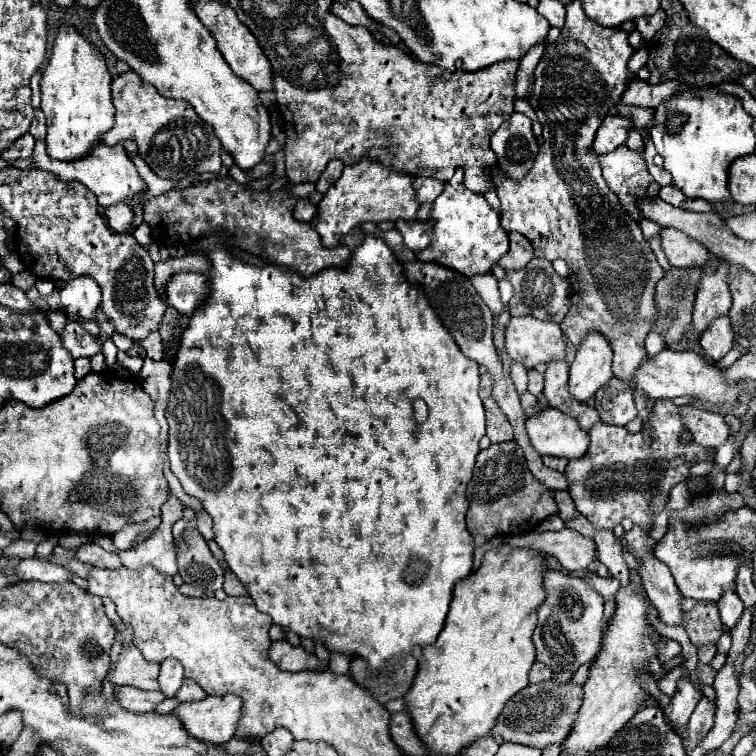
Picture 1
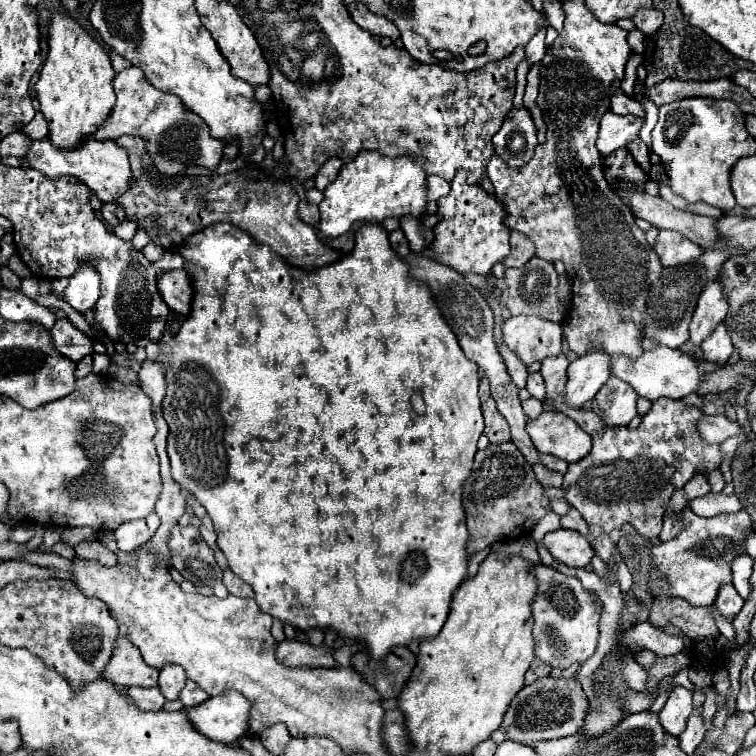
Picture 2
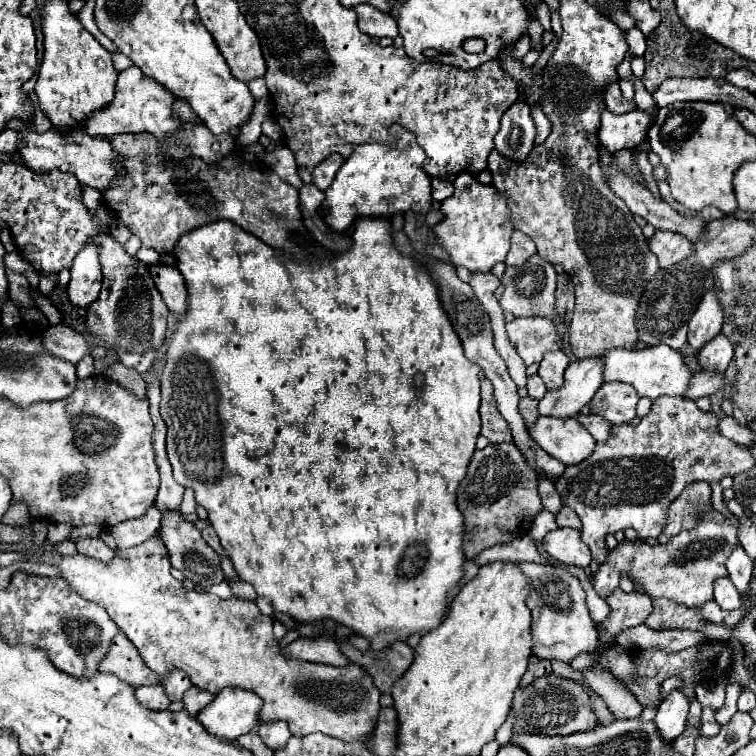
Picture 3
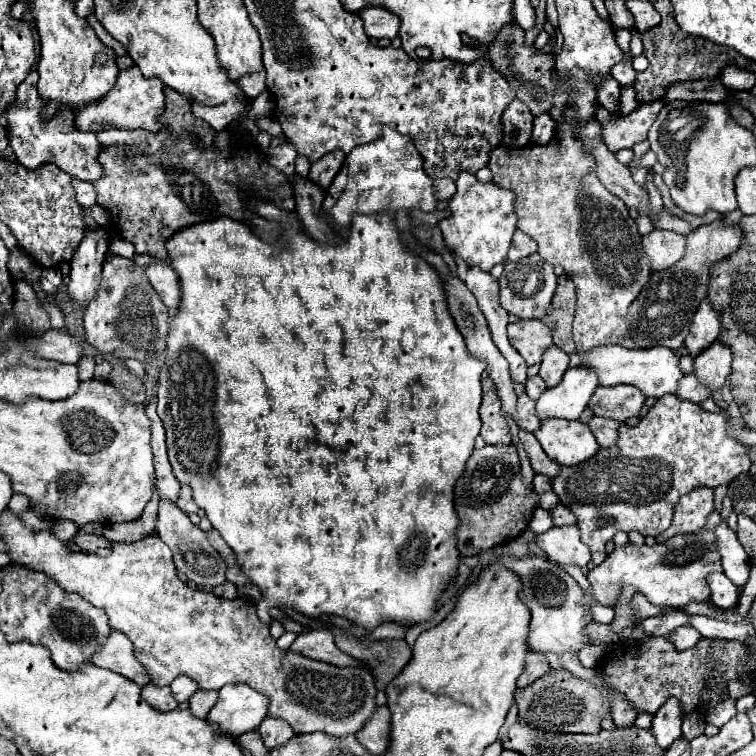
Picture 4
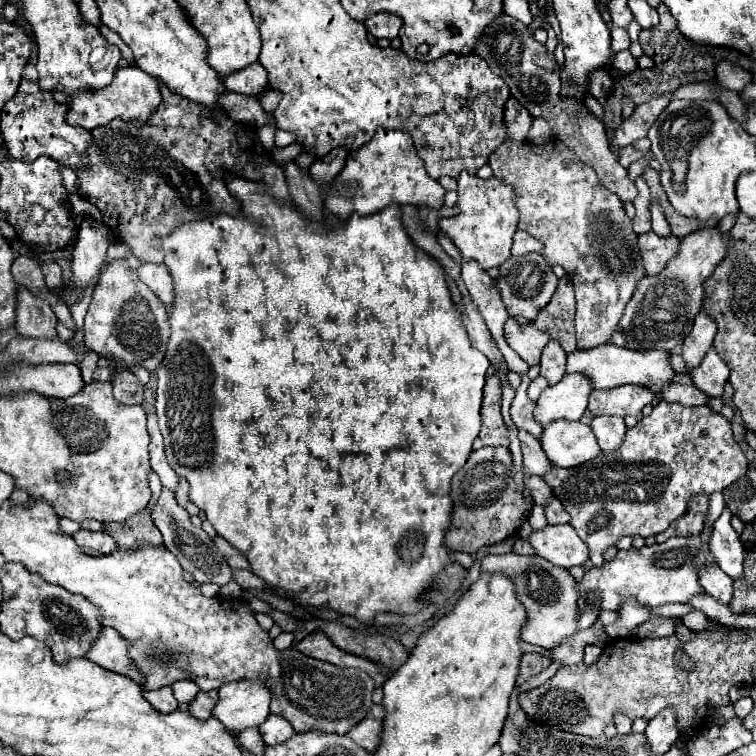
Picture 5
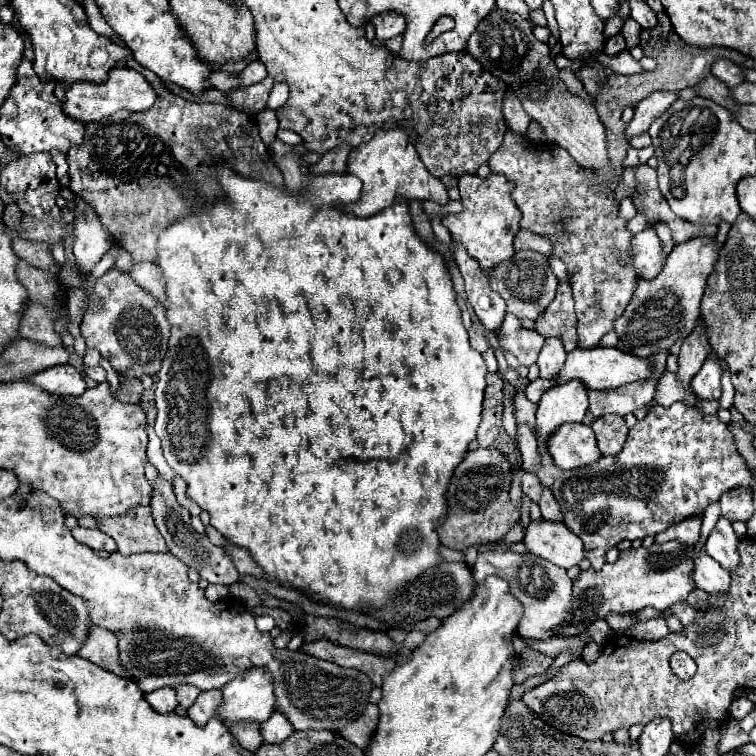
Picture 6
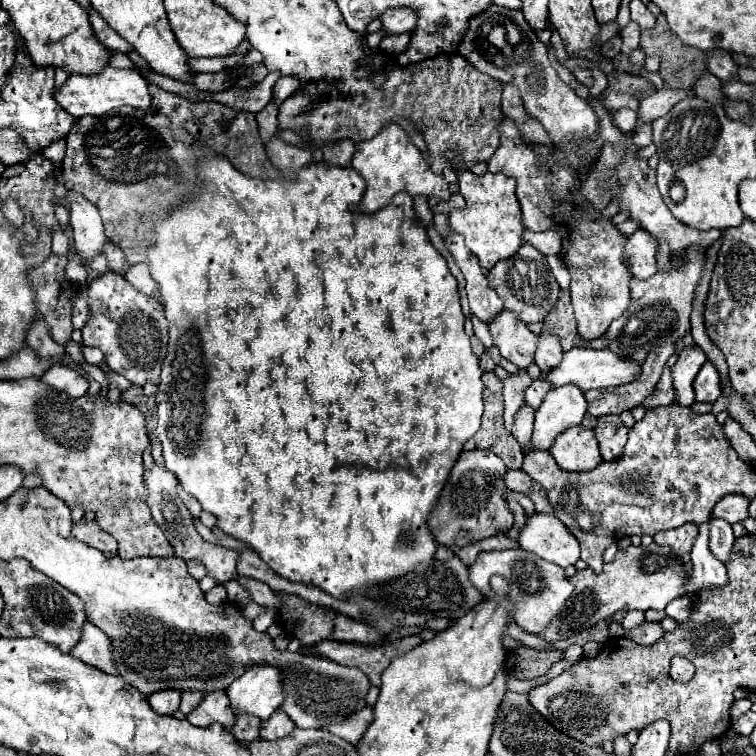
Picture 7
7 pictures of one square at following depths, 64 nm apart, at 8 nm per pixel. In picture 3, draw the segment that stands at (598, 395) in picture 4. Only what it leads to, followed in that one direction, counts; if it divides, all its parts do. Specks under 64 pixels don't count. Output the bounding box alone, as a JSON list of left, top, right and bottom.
[590,382,640,424]

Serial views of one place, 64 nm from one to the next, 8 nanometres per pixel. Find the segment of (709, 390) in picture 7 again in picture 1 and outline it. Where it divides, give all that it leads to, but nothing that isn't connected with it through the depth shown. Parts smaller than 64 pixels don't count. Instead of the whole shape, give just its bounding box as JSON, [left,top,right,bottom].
[700,316,732,362]

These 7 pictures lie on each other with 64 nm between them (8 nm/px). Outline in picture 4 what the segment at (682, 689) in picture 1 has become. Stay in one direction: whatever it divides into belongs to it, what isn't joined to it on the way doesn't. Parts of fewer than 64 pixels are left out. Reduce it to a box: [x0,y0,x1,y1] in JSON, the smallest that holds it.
[652,698,682,750]

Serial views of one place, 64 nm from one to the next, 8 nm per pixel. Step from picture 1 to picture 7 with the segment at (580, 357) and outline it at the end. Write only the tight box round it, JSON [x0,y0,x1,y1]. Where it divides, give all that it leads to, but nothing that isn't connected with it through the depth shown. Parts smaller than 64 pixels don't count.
[530,384,586,450]

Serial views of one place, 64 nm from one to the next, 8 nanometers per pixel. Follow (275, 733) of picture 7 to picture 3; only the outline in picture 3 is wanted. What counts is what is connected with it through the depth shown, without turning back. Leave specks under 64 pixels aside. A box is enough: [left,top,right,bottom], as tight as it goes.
[258,722,290,750]

